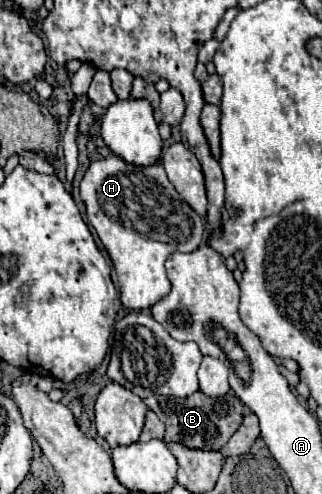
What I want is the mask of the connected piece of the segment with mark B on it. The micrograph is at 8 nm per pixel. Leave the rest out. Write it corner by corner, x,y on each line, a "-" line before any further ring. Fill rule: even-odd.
196,392
194,396
188,396
188,398
150,396
144,402
166,424
164,442
166,444
180,442
186,448
200,448
200,450
216,450
218,452
230,440
230,436
238,430
238,426
242,424
242,418
244,418
244,404
238,400
238,396
234,392
230,392
230,398
228,396
218,398
218,408
216,408
216,400
208,398
202,392

